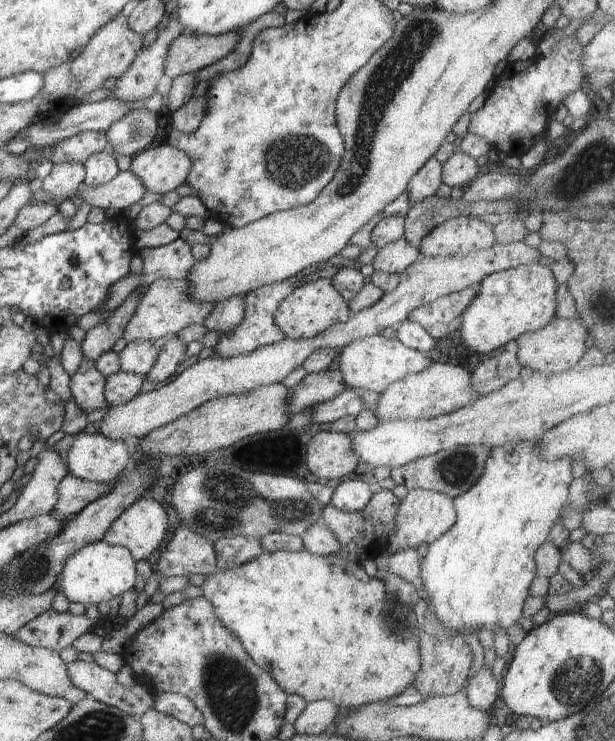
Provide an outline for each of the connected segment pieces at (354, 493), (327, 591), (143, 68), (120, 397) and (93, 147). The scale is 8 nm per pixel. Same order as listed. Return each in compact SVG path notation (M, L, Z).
M344 478L333 490L329 504L346 512L356 512L370 502L372 495L367 482Z
M263 551L257 557L249 560L242 566L218 571L206 575L206 581L202 584L203 595L212 605L219 621L239 638L247 653L253 661L263 668L289 695L301 696L304 700L327 700L337 707L361 707L370 703L385 703L390 698L402 694L406 688L413 686L414 679L421 670L420 627L417 623L417 614L411 606L395 599L394 595L388 596L382 579L370 577L362 568L362 565L343 559L336 555L313 555L308 551Z
M176 10L170 15L164 30L157 34L156 40L142 47L128 70L116 79L111 90L112 96L119 101L129 103L147 99L157 92L156 86L165 74L165 58L168 47L175 38L183 33Z
M118 371L105 377L105 399L109 407L126 404L132 400L144 384L145 376L128 371Z
M82 131L65 138L53 147L53 163L86 162L94 153L110 149L109 140L104 131Z

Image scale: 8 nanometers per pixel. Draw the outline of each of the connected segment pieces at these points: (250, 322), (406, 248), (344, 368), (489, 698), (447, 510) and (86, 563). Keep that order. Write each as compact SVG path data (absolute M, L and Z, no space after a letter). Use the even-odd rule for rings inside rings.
M290 277L273 285L264 285L246 293L243 296L245 311L242 322L232 328L230 332L219 334L219 339L214 347L214 356L222 359L236 355L247 356L247 354L254 352L258 347L271 345L284 339L286 336L283 330L276 324L273 314L278 310L280 301L294 292L294 289L297 287L295 284L295 278Z
M402 237L379 249L372 265L376 271L400 274L420 254L418 248Z
M372 335L356 339L340 350L339 371L349 388L364 388L380 394L389 384L404 378L407 374L421 373L433 360L422 351L411 349L398 339Z
M484 665L480 671L469 679L465 691L469 703L474 708L486 711L493 706L494 701L498 698L498 690L500 690L496 677L492 673L492 669Z
M426 489L409 490L407 496L401 499L384 550L386 553L395 553L407 548L417 549L424 542L429 545L438 540L456 522L456 519L453 498Z
M98 541L87 544L71 554L63 564L59 574L58 586L70 603L98 604L108 602L126 590L133 590L136 584L136 560L126 547L109 545Z

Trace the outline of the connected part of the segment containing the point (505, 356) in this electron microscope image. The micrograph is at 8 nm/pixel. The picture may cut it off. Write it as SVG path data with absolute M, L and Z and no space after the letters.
M505 348L498 349L485 356L472 371L471 385L480 396L485 395L520 377L520 370L522 366L516 353L510 353Z

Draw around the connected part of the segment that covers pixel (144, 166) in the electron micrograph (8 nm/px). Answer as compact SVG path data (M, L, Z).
M169 143L148 147L131 158L129 171L138 177L146 190L164 195L185 184L192 161Z

